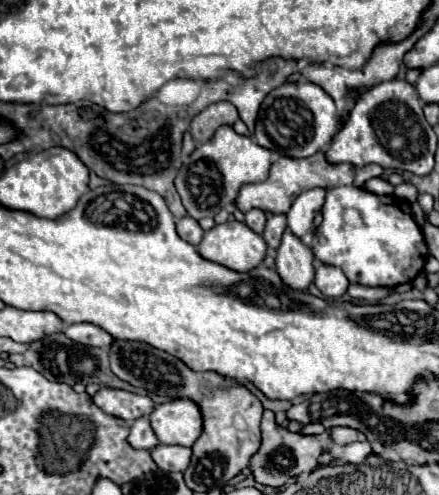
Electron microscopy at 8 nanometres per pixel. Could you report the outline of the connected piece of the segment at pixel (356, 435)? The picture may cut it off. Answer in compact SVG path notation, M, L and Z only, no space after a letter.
M331 428L331 440L339 446L345 446L345 444L361 442L361 440L365 440L365 436L353 428Z

